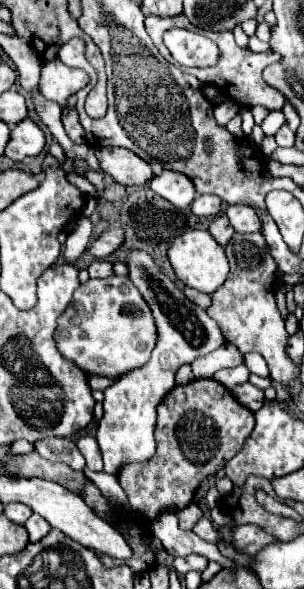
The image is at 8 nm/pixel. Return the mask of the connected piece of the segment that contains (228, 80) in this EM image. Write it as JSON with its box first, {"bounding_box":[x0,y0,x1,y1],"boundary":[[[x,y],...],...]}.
{"bounding_box":[180,30,284,111],"boundary":[[[205,30],[205,36],[211,39],[213,42],[218,45],[220,49],[220,59],[214,67],[206,67],[201,69],[184,69],[180,67],[182,71],[186,73],[192,73],[196,75],[202,83],[212,83],[216,85],[224,95],[228,97],[234,97],[238,101],[244,101],[248,105],[262,105],[266,107],[268,111],[274,111],[274,109],[282,109],[284,107],[284,97],[274,89],[274,87],[268,87],[262,79],[262,71],[272,65],[275,62],[278,62],[281,59],[280,54],[274,52],[273,50],[268,50],[264,52],[254,52],[250,49],[240,49],[234,41],[234,35],[230,31],[210,31]]]}

